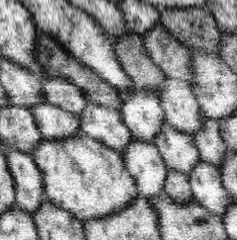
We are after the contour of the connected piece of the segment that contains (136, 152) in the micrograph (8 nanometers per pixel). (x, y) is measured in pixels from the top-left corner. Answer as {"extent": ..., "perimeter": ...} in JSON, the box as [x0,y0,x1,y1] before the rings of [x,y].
{"extent":[123,138,169,199],"perimeter":[[[132,138],[123,159],[140,195],[148,199],[165,192],[164,182],[169,168],[154,143]]]}

